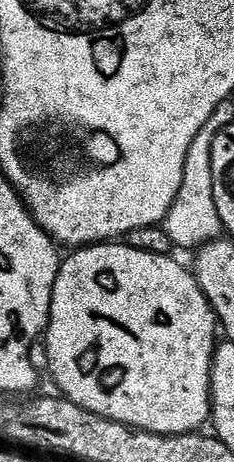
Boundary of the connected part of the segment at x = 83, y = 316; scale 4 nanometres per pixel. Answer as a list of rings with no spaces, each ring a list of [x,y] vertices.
[[[108,241],[88,245],[62,260],[59,268],[59,276],[53,285],[53,297],[51,298],[51,319],[47,323],[45,340],[47,339],[47,363],[51,366],[51,375],[55,383],[60,387],[62,398],[81,405],[89,413],[97,413],[109,421],[123,423],[127,427],[133,427],[136,431],[148,431],[158,435],[190,435],[198,432],[203,422],[205,424],[212,418],[212,363],[214,361],[217,338],[217,320],[215,310],[210,301],[199,287],[194,274],[187,271],[168,255],[154,255],[145,252],[142,246],[122,247],[122,242]]]

